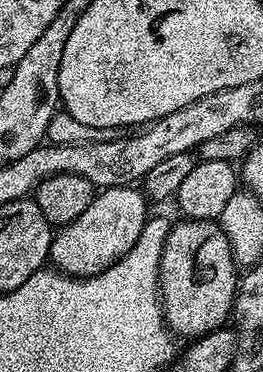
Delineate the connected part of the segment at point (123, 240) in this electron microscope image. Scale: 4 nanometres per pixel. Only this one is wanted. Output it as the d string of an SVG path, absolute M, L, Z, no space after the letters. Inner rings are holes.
M135 185L101 189L78 220L66 223L53 233L51 265L73 278L93 278L95 274L106 272L106 268L122 260L122 256L134 248L138 236L142 236L142 228L150 217L148 206L149 199Z

